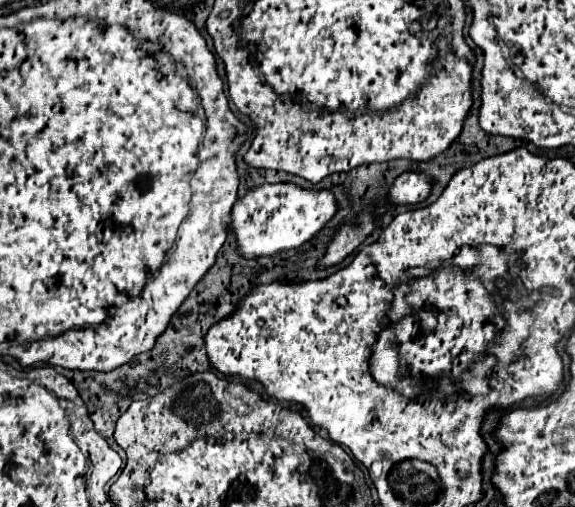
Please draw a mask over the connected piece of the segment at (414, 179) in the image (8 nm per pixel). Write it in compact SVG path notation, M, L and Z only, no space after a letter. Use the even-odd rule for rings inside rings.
M407 171L399 175L389 189L389 199L393 199L395 205L409 205L409 203L421 203L431 195L433 177L427 173L413 173Z

